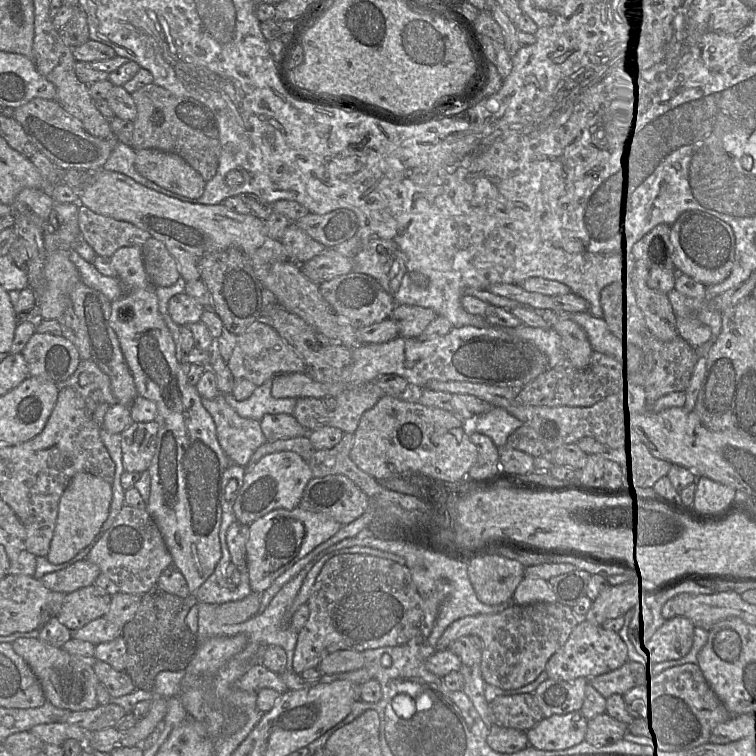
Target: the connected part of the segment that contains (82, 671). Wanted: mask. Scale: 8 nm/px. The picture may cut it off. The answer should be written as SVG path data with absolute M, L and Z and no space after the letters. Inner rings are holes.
M20 637L11 644L15 653L28 664L37 677L46 700L52 705L72 712L94 709L99 705L96 686L100 682L92 668L92 660L72 655L62 647L52 646L38 638Z

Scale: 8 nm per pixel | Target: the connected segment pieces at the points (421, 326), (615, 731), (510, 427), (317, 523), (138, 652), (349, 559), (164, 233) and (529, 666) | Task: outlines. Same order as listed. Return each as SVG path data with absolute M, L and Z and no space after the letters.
M397 304L390 318L397 324L400 336L417 338L436 316L430 308Z
M606 711L588 720L584 741L601 746L615 742L627 734L627 724L611 717Z
M493 406L472 420L463 421L469 422L471 432L488 436L498 448L505 446L509 435L522 426L522 422L506 409Z
M299 506L293 510L275 509L249 524L249 535L246 542L246 565L252 592L262 593L298 560L305 557L317 546L324 543L341 529L341 524L321 512L307 511Z
M157 584L141 596L138 611L121 631L127 648L125 673L130 676L136 689L153 692L158 673L186 669L198 647L197 636L187 625L186 617L198 602L192 593L180 597L166 592Z
M360 553L336 555L325 563L307 601L310 614L305 625L298 631L291 670L300 674L318 666L321 660L338 650L363 652L384 646L425 643L447 595L447 580L438 580L429 593L420 593L406 565Z
M104 168L86 172L90 174L86 185L78 192L79 204L97 214L129 222L162 242L176 260L180 275L186 282L201 279L198 262L202 257L228 248L240 249L249 257L263 286L264 276L271 264L290 261L282 242L268 237L265 222L252 213L238 214L224 204L183 202L147 188L124 174Z
M557 601L525 605L511 603L497 613L471 615L455 620L439 637L435 649L448 648L461 636L477 635L482 640L479 666L486 683L501 689L515 689L532 682L545 670L549 658L566 641L580 620L571 606Z

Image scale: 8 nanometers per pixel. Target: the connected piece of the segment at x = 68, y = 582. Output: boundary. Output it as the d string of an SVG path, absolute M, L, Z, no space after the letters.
M84 558L62 570L45 574L40 581L50 591L68 594L93 585L100 573L96 564Z

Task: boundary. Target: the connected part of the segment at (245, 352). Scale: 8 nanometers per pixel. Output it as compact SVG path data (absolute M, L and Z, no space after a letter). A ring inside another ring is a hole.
M255 321L237 337L227 365L235 380L247 379L256 386L277 375L306 373L309 370L297 352L265 321Z

